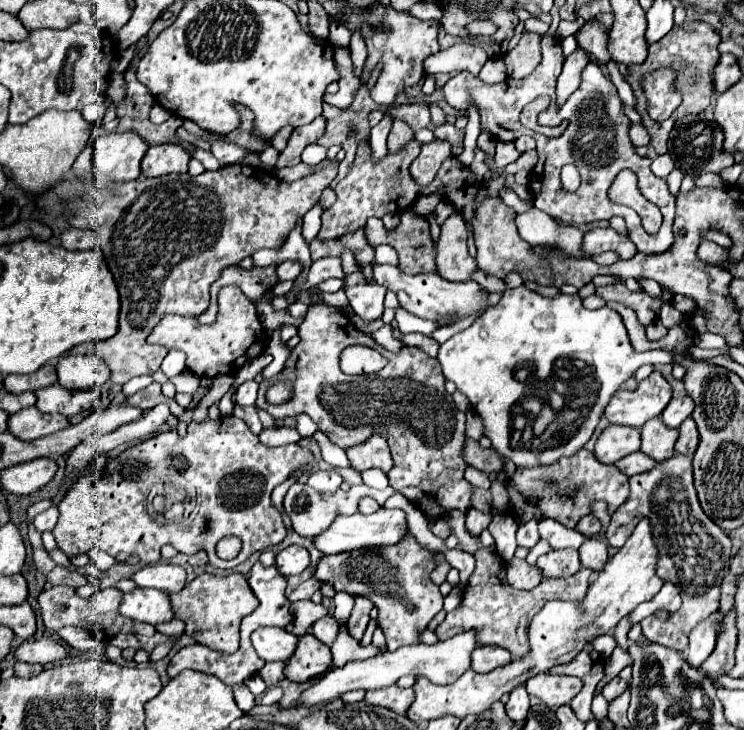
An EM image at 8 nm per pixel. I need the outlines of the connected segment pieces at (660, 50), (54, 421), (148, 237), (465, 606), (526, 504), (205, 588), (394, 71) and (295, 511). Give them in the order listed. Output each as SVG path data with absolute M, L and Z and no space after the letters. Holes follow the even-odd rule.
M687 21L683 25L673 25L673 29L663 39L659 39L659 43L649 45L649 57L645 59L645 63L629 66L629 73L624 76L624 79L633 89L638 101L635 109L641 115L643 127L651 135L651 145L653 145L657 155L667 153L667 139L669 139L669 133L671 133L677 119L681 119L689 113L693 113L693 115L701 113L711 105L711 99L713 99L713 77L711 77L711 73L713 73L713 67L719 61L719 51L717 51L719 41L721 41L719 33L715 33L715 29L709 23ZM661 67L671 67L671 69L677 71L677 81L675 83L677 83L679 93L683 95L683 103L675 109L675 113L667 121L651 121L647 117L646 97L643 89L641 89L639 79L642 79L645 73L651 73L651 71L661 69Z
M27 407L11 415L7 421L9 433L13 433L23 441L33 441L33 439L51 435L55 431L65 429L67 425L69 421L63 415L55 415L55 413L47 415L47 413L41 413L37 407Z
M331 163L329 167L323 167L293 183L279 181L273 173L257 167L225 165L219 171L205 171L197 177L185 173L145 181L127 181L121 185L101 185L101 195L89 201L89 205L97 209L93 223L97 225L99 233L99 251L105 255L121 295L119 331L111 339L95 343L97 353L111 369L111 381L125 385L137 375L155 373L167 353L163 353L163 349L149 349L147 337L153 327L165 315L199 317L209 307L209 285L225 267L237 265L257 249L279 247L289 237L297 217L303 217L317 203L321 191L335 179L337 167L333 165L337 163Z
M485 547L477 549L475 553L475 571L471 573L467 587L463 591L461 605L447 613L445 621L435 629L435 635L439 641L445 641L461 631L473 629L479 635L481 645L499 645L511 651L513 657L523 657L529 653L527 643L527 629L531 623L531 617L535 611L541 611L543 605L551 599L565 599L565 601L581 601L587 587L589 587L589 575L593 571L579 569L571 577L563 579L543 579L535 589L531 591L515 591L505 577L505 565L501 557L495 551L487 551Z
M579 449L575 455L563 457L553 465L535 465L525 469L517 467L517 471L509 477L507 493L507 513L515 517L517 525L523 525L531 519L555 519L565 527L575 529L577 521L591 513L591 505L595 501L605 501L607 513L613 515L613 511L629 497L629 479L617 471L615 465L603 465L591 451Z
M203 573L199 577L195 577L191 583L187 583L183 587L183 591L171 595L173 617L185 623L185 635L193 637L197 643L203 643L207 647L213 647L215 651L221 651L221 653L235 653L237 651L237 647L239 647L239 623L243 617L247 617L249 613L253 613L257 609L257 603L259 603L257 597L249 589L249 583L241 573L231 573L225 577Z
M347 5L347 13L349 15L347 15L345 25L349 27L349 31L359 29L363 33L363 39L365 39L367 49L369 49L363 77L369 77L377 63L383 63L383 71L381 71L377 83L371 87L369 95L379 105L391 105L399 91L413 87L425 75L423 61L429 55L439 51L439 43L437 43L439 21L421 21L421 19L411 17L409 13L395 11L389 5L387 7L375 5L373 9L363 11L363 13L357 13L355 9L351 9Z
M297 481L287 491L285 501L283 501L283 507L285 507L285 515L291 519L293 531L297 531L301 537L315 537L315 535L319 535L321 531L325 531L333 523L335 515L351 515L351 513L355 513L357 511L357 503L359 503L361 497L367 497L369 495L369 497L377 499L383 505L393 493L395 491L391 487L387 487L383 491L377 491L377 489L371 489L367 485L351 487L347 493L341 491L341 489L339 491L333 491L333 493L319 493L319 491L315 491L315 489L311 489L311 487L307 487L307 485L303 485L303 483Z

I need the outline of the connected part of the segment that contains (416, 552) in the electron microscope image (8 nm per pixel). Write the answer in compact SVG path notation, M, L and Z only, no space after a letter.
M407 533L407 539L403 539L403 543L395 543L395 547L371 547L371 551L347 551L339 555L325 555L317 563L313 577L321 583L329 583L335 591L345 591L351 597L363 595L371 599L371 603L379 611L377 625L385 633L387 651L395 651L403 645L419 643L419 635L423 633L423 629L427 629L427 623L443 609L443 595L429 577L433 569L435 569L435 551L421 547L417 539L411 533Z

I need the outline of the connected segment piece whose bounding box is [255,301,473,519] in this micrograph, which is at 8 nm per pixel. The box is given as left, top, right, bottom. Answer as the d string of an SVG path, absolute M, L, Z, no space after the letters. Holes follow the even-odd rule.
M323 301L309 305L307 317L299 325L299 337L301 337L299 345L291 351L291 355L287 357L285 369L278 375L279 381L285 380L295 383L293 399L285 405L270 405L265 399L265 393L268 384L274 382L269 381L268 383L268 380L263 380L259 386L255 405L267 411L273 419L287 419L287 417L297 417L297 415L305 413L319 425L319 429L331 439L331 443L335 443L343 449L363 443L369 435L385 437L389 441L391 457L393 457L393 467L385 475L389 479L389 485L397 493L407 497L429 519L449 515L453 509L467 513L471 509L473 489L463 479L465 463L463 463L461 453L463 453L463 443L465 443L465 413L461 413L455 407L453 397L449 393L443 395L445 393L445 378L438 359L429 357L427 353L423 353L419 347L415 346L404 346L398 353L379 347L377 343L373 343L373 339L369 339L363 333L359 333L357 329L353 329L351 321L343 313L339 313L335 307L331 307ZM349 345L365 345L365 347L377 349L381 355L388 359L388 363L377 373L349 377L339 369L339 355ZM419 439L429 439L429 441L427 441L427 445L421 445Z

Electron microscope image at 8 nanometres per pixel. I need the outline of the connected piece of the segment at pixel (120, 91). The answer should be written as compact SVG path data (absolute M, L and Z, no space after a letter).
M121 73L113 75L113 81L111 81L109 89L107 89L107 95L111 97L113 103L119 103L121 97L125 97L125 79L123 79Z

